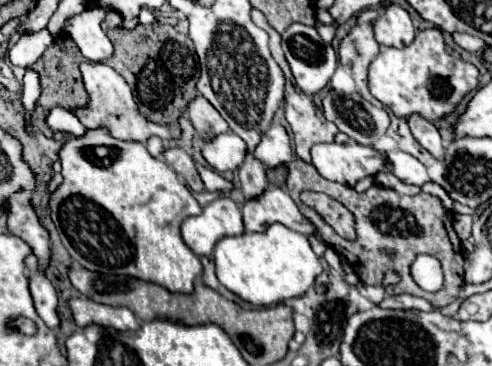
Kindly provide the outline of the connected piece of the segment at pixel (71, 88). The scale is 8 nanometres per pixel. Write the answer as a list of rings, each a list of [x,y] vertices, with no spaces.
[[[62,34],[46,52],[44,56],[30,68],[34,72],[38,72],[40,76],[40,84],[42,84],[42,94],[36,100],[34,112],[32,112],[32,124],[46,136],[50,136],[50,130],[46,126],[46,116],[54,106],[62,106],[68,110],[76,110],[76,108],[84,108],[88,104],[88,96],[86,90],[82,88],[82,78],[80,78],[80,70],[78,66],[84,62],[78,46],[74,44],[74,40],[66,34]]]

